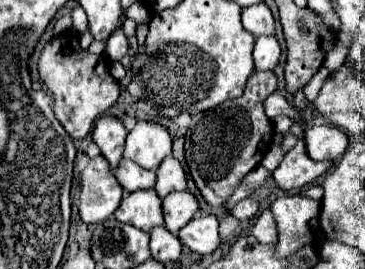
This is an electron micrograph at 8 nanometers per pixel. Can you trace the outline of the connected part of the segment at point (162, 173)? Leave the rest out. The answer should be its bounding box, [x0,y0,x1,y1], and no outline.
[155,156,187,198]

